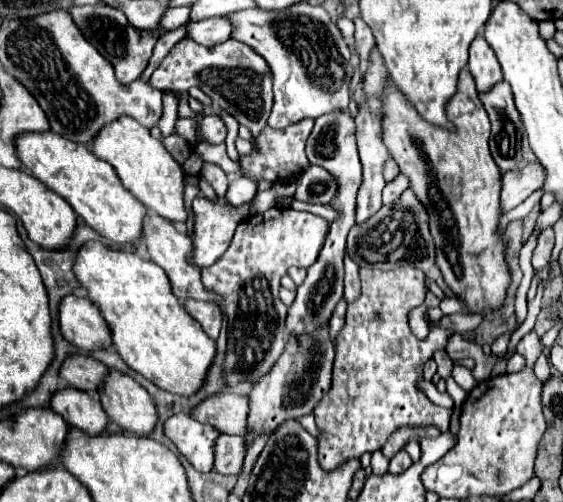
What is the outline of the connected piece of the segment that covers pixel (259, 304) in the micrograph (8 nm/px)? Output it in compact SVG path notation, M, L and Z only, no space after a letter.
M271 208L261 214L253 214L245 218L239 226L237 232L225 250L225 254L209 268L201 270L201 282L205 290L221 296L219 308L227 316L227 352L223 358L223 380L227 388L237 386L239 382L257 382L261 376L269 374L277 358L281 356L285 348L285 316L287 316L287 306L279 300L279 288L281 288L281 278L287 274L287 268L293 264L304 264L307 269L319 256L319 250L323 246L325 234L327 234L329 222L321 216L315 216L311 212L297 212L291 208Z

